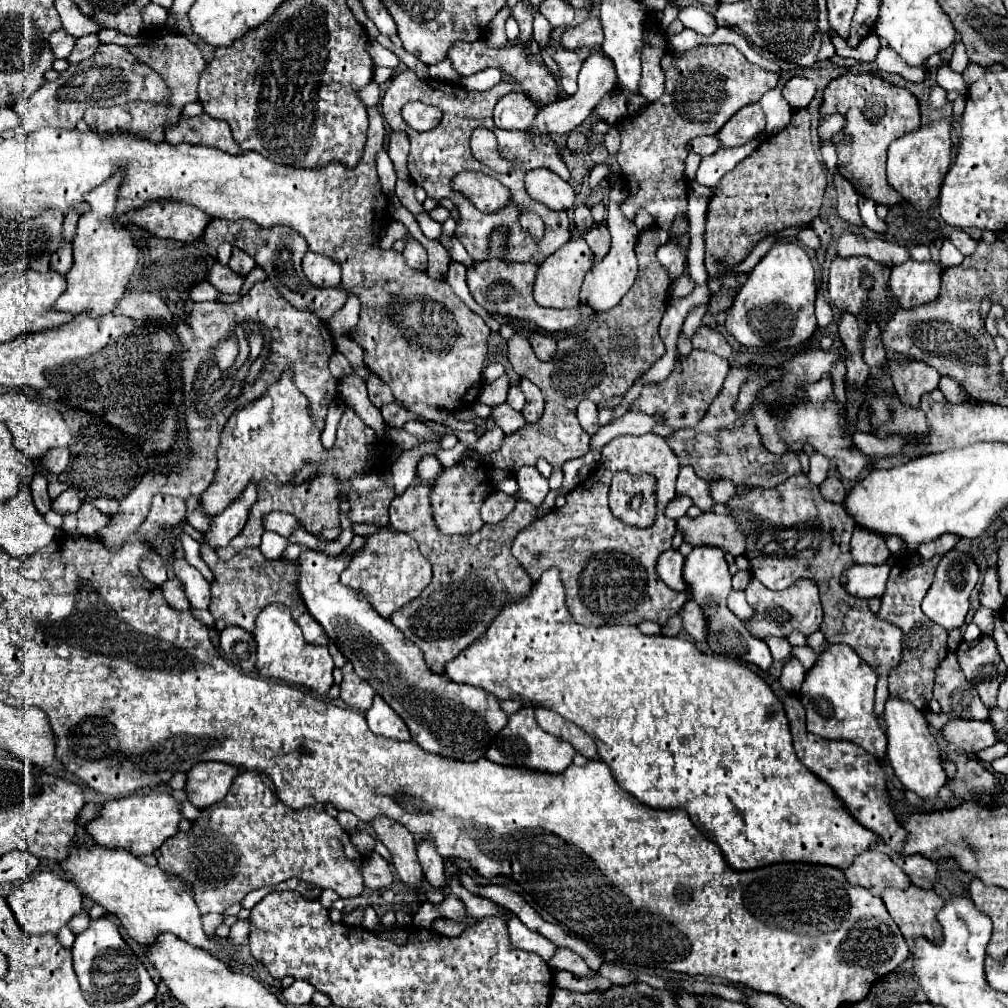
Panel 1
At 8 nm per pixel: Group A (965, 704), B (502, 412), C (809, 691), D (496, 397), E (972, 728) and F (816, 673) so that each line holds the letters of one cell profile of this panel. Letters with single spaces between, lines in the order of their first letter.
A
B
C F
D
E

